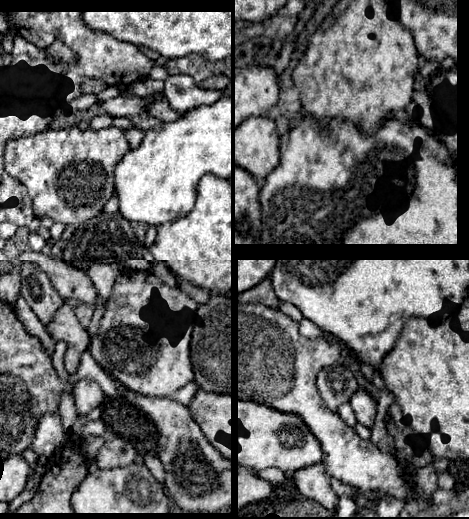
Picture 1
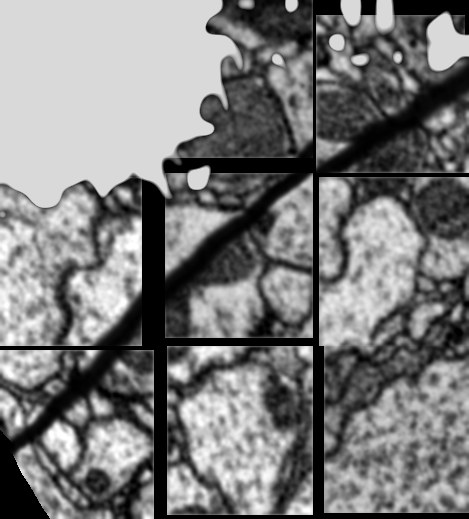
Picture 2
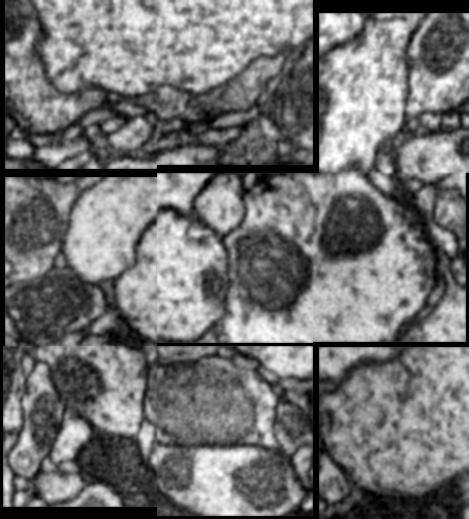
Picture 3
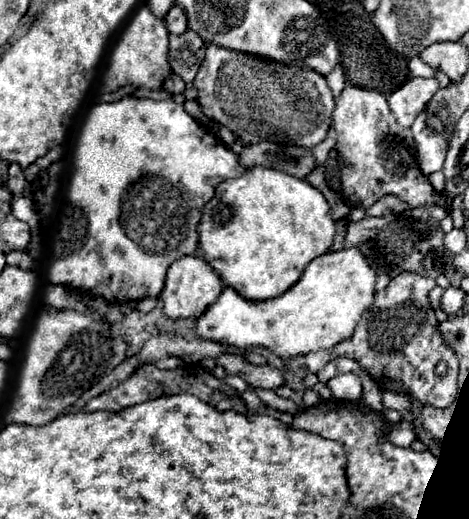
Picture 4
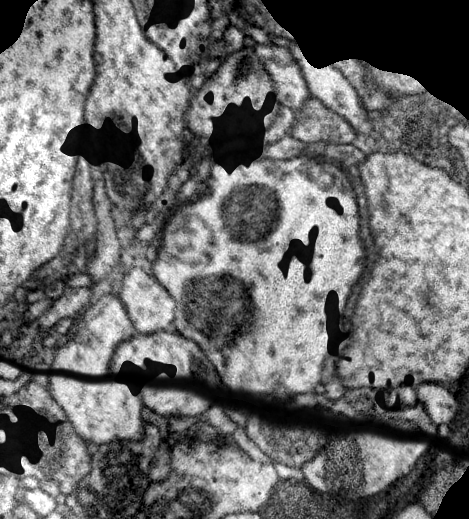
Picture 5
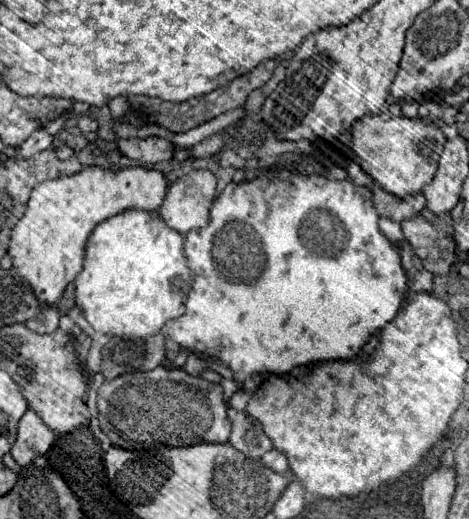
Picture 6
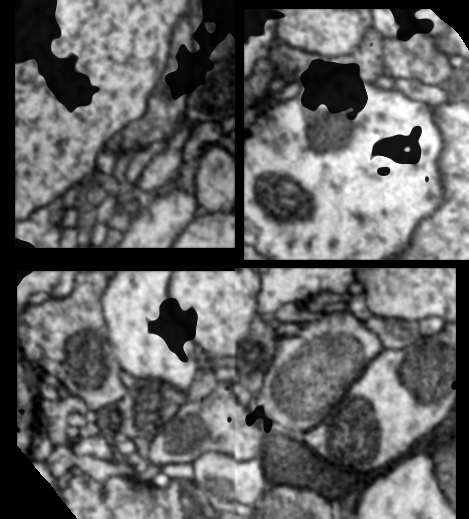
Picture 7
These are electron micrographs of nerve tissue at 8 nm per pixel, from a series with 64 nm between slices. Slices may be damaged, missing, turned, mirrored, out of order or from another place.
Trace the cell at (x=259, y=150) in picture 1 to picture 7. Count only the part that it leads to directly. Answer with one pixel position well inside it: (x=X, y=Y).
(x=218, y=181)

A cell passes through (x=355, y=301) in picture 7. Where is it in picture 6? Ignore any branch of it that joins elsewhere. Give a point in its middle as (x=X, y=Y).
(x=239, y=399)

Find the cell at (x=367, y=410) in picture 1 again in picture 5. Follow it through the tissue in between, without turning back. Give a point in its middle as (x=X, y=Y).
(x=441, y=403)

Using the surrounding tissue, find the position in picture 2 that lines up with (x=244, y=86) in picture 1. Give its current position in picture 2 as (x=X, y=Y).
(x=330, y=346)

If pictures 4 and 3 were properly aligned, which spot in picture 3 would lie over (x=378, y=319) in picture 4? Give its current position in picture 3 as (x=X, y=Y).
(x=45, y=231)

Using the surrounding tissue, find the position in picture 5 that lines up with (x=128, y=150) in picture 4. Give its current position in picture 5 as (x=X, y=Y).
(x=293, y=320)

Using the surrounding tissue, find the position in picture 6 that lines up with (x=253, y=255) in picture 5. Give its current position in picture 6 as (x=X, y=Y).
(x=296, y=261)

